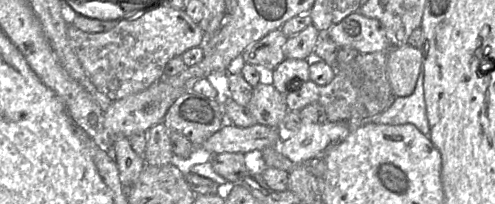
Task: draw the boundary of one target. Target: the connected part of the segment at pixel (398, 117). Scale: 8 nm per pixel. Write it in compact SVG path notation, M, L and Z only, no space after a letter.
M423 64L415 90L411 95L396 97L394 103L387 110L361 122L388 125L414 124L424 135L430 138L430 127L424 98Z

